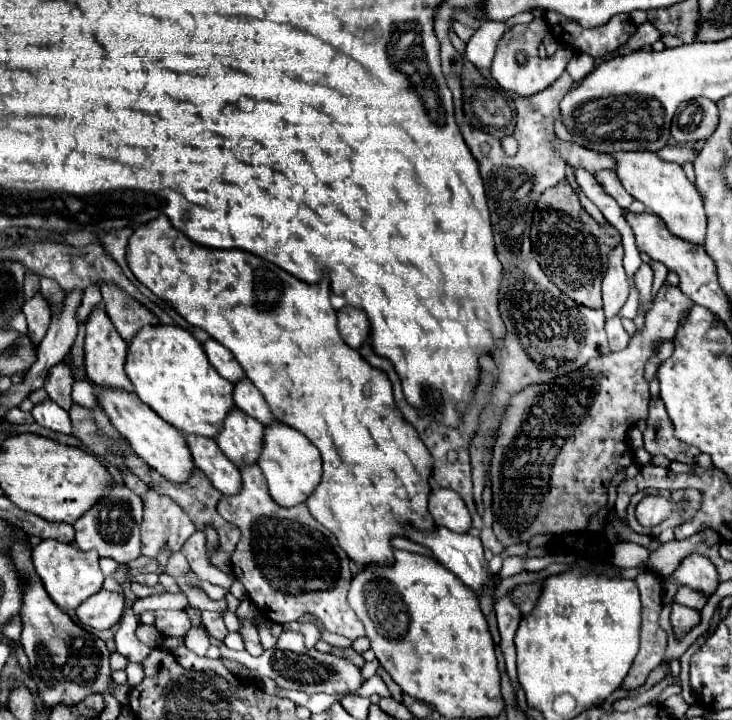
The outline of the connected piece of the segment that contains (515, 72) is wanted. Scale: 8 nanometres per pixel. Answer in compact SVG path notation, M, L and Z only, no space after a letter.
M534 18L530 24L518 24L506 30L502 40L498 42L494 60L492 60L492 78L504 92L514 92L516 96L532 96L542 90L546 90L554 80L565 71L570 58L575 51L569 45L560 44L552 57L541 58L538 56L538 46L542 44L544 34L548 32L548 26L544 18Z

